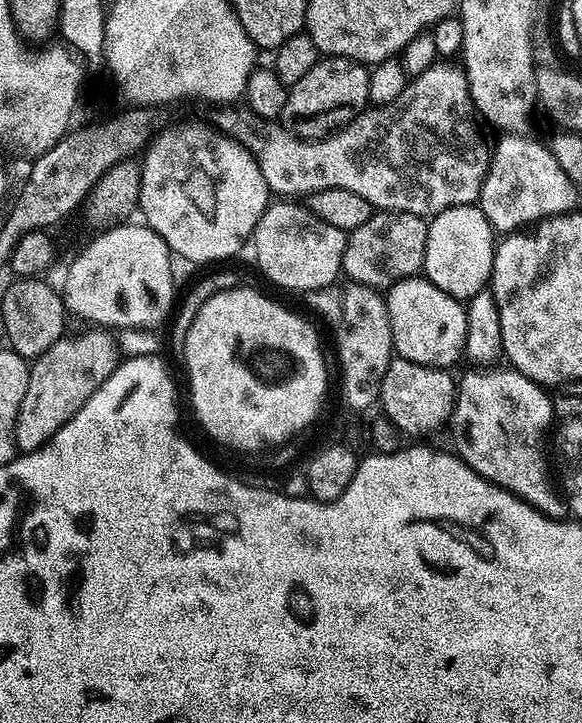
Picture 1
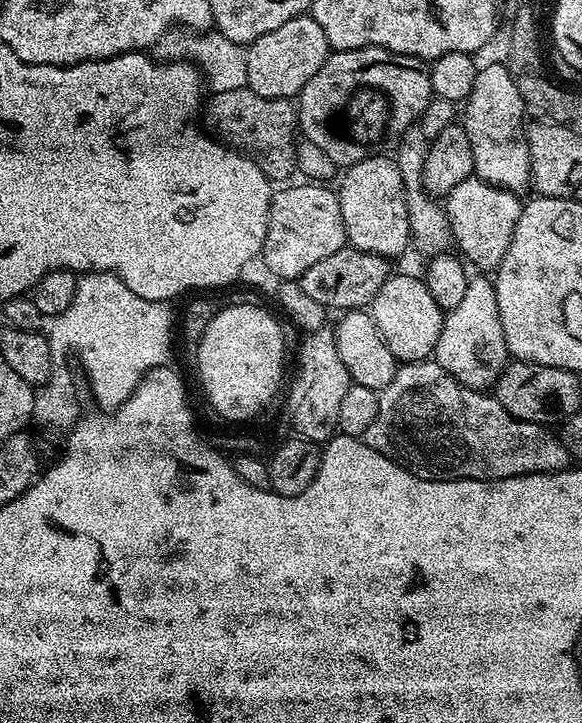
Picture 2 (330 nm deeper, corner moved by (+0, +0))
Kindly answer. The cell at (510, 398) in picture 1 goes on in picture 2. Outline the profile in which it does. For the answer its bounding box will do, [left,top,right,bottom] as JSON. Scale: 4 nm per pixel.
[434,275,510,390]

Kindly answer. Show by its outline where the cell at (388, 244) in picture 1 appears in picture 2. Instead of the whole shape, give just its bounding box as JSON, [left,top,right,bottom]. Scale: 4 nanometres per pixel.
[299,246,390,310]

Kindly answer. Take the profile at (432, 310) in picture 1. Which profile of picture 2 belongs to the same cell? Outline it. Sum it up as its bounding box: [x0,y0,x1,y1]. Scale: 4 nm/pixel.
[370,275,445,361]

